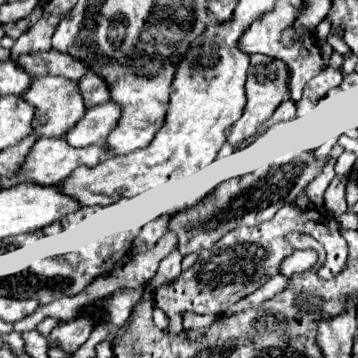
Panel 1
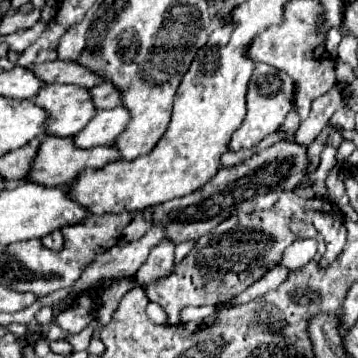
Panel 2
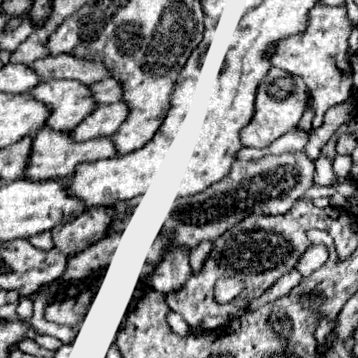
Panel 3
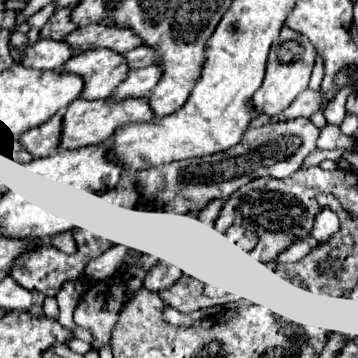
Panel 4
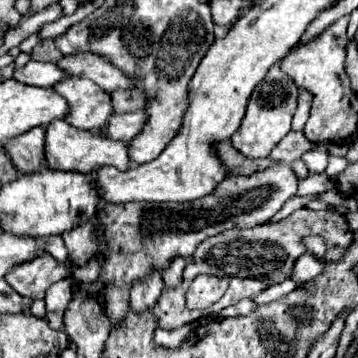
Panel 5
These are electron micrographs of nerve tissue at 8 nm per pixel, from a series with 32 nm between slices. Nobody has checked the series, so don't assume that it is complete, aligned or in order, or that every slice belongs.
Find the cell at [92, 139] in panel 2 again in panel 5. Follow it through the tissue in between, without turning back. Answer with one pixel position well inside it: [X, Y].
[124, 128]

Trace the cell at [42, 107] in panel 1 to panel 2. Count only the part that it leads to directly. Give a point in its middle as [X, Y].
[73, 105]

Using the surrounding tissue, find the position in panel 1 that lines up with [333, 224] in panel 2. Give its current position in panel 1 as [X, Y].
[332, 234]

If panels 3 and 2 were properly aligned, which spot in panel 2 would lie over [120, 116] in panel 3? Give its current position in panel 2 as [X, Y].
[126, 120]

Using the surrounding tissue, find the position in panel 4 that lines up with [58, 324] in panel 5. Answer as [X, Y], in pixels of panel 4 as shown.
[69, 318]

